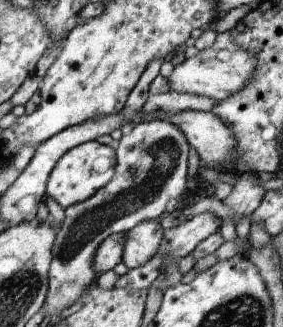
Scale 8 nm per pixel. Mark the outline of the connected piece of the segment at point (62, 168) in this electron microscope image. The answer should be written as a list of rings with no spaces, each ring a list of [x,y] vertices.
[[[96,140],[77,145],[69,149],[61,160],[57,161],[51,175],[48,177],[47,195],[55,199],[66,210],[73,204],[81,203],[93,197],[99,189],[112,180],[115,175],[115,151]]]

